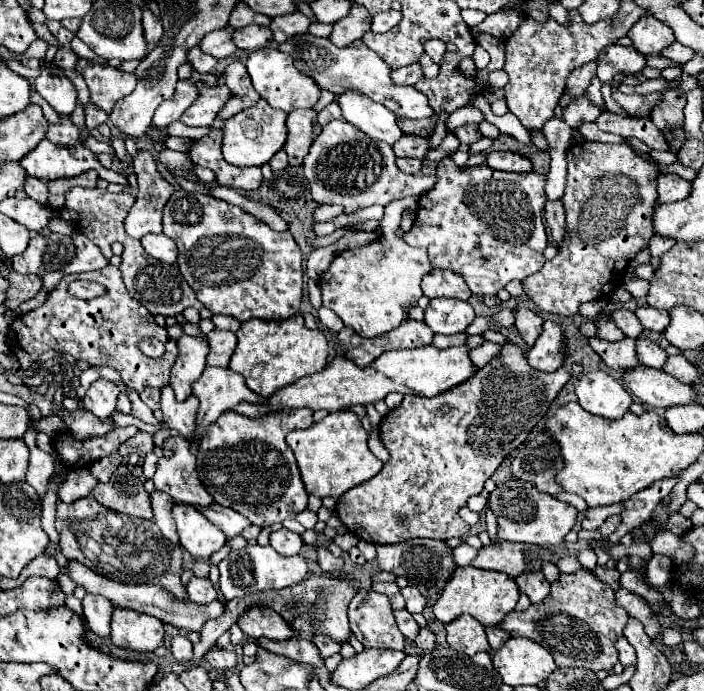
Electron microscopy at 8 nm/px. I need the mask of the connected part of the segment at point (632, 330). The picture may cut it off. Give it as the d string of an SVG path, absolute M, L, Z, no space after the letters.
M617 309L617 311L613 311L613 321L615 321L615 325L627 337L633 337L633 339L641 337L643 331L645 331L643 325L641 325L641 321L639 321L639 317L633 311L629 311L629 309Z

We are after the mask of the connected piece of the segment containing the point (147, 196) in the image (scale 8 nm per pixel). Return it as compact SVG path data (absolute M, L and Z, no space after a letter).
M139 151L133 157L133 167L137 173L139 191L135 205L125 217L125 231L133 239L141 239L147 233L161 233L161 211L173 195L173 187L161 177L149 151Z

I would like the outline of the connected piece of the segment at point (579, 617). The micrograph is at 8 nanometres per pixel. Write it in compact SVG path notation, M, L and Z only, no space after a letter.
M579 571L579 573L571 573L571 575L563 575L559 583L551 585L551 593L545 601L541 601L539 605L531 605L527 611L519 613L519 611L511 611L507 613L507 617L499 623L501 629L507 629L511 633L511 637L527 637L539 645L543 645L555 659L557 667L583 667L589 669L593 673L605 669L613 669L613 665L617 663L617 647L615 641L619 637L623 637L623 627L627 625L627 613L625 609L615 605L615 593L611 589L607 589L603 585L603 581L599 581L591 571Z

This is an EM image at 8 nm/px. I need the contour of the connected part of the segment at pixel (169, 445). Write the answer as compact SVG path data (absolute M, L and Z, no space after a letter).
M173 435L163 443L163 449L169 455L161 457L155 471L155 487L173 497L175 503L209 507L213 505L213 497L207 493L203 483L199 481L195 455L189 451L191 443L185 437Z

